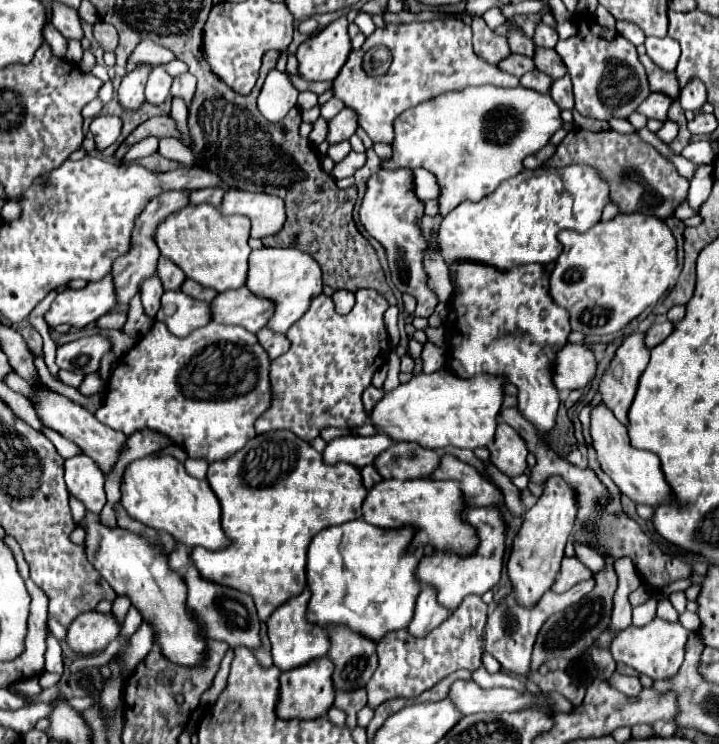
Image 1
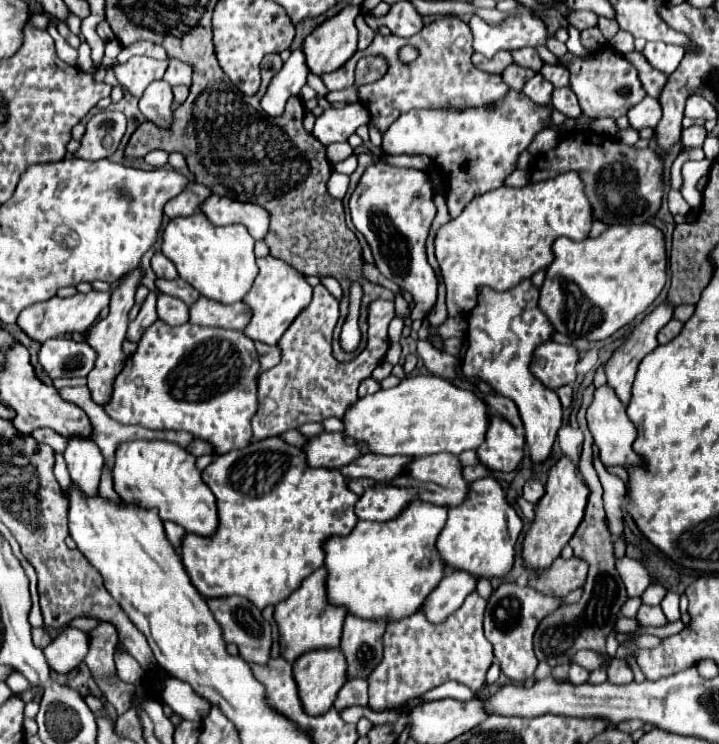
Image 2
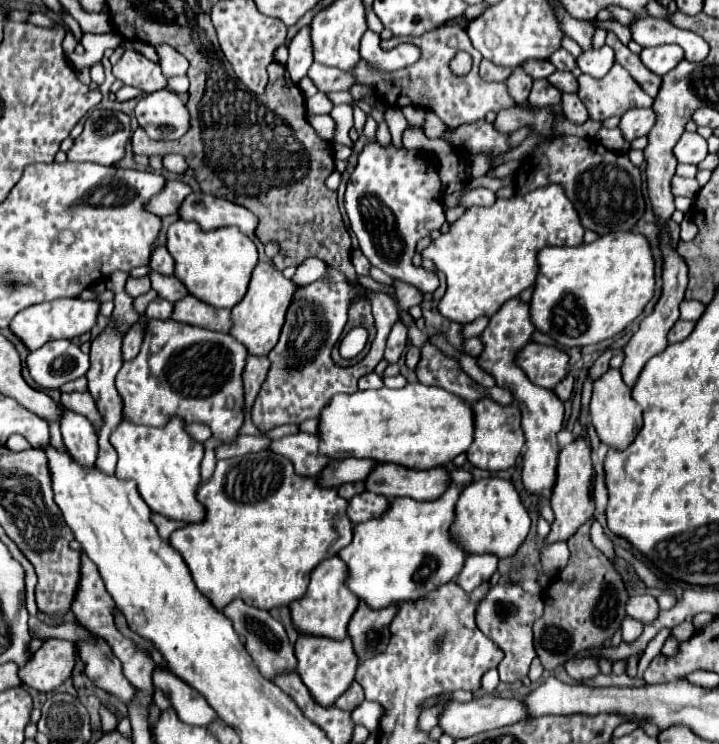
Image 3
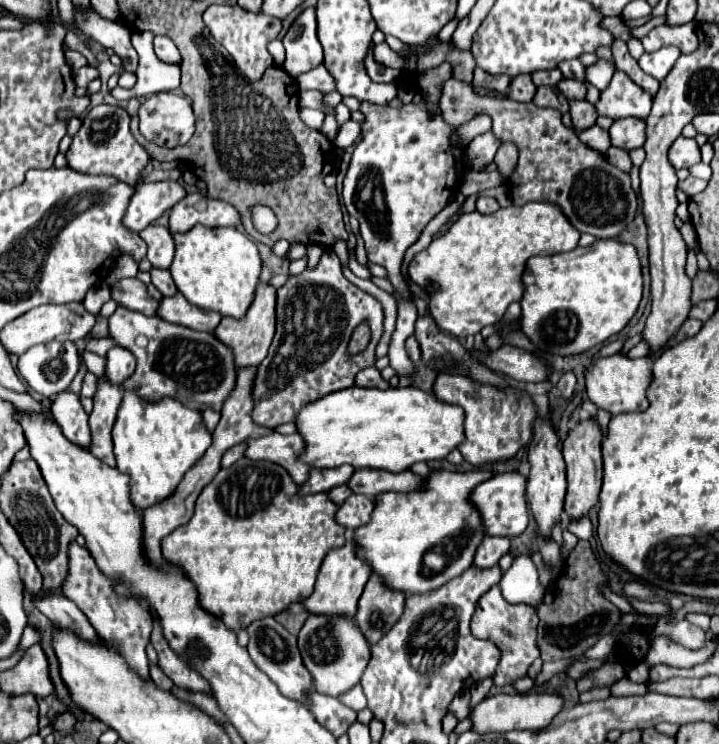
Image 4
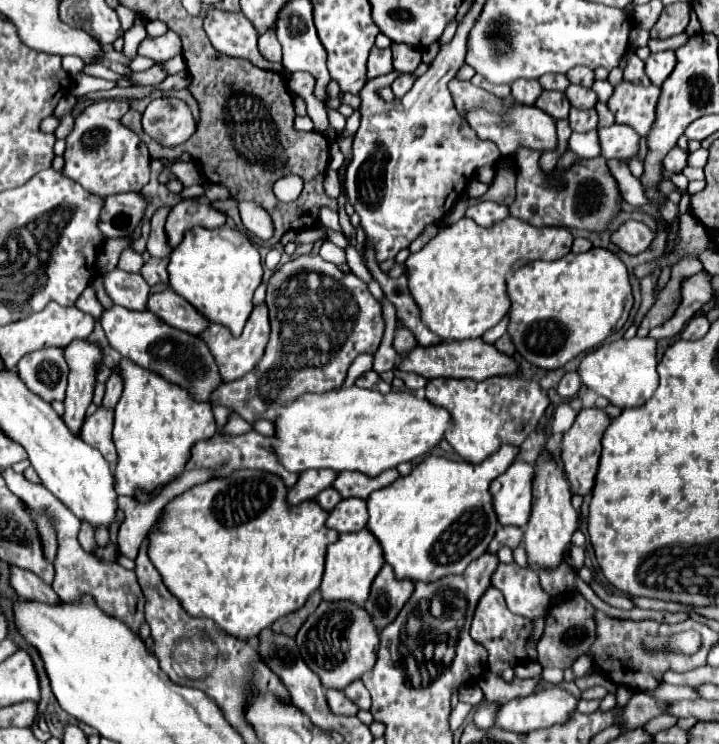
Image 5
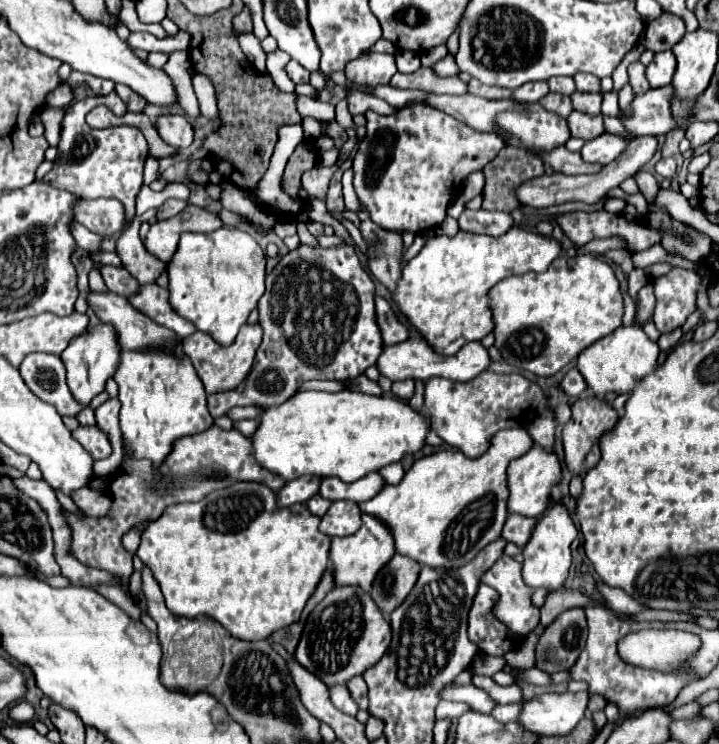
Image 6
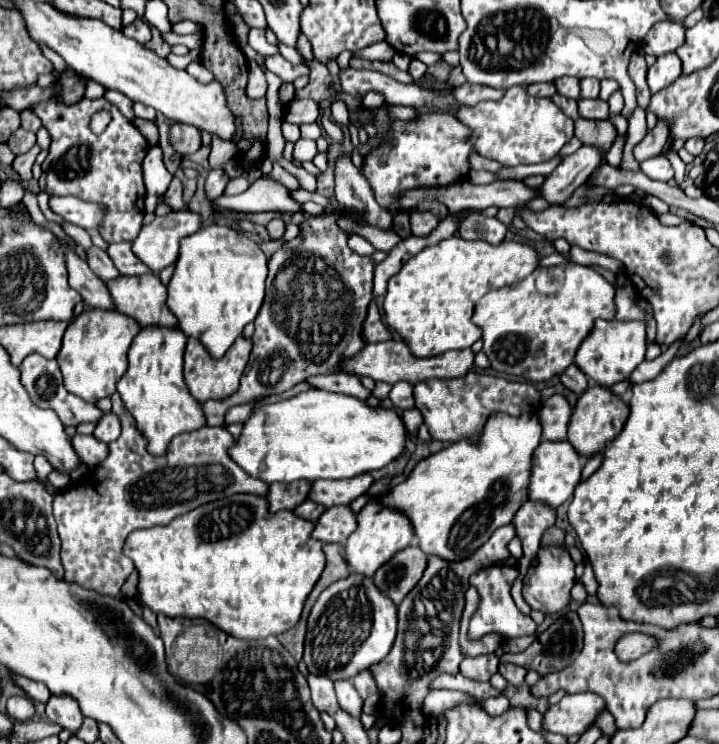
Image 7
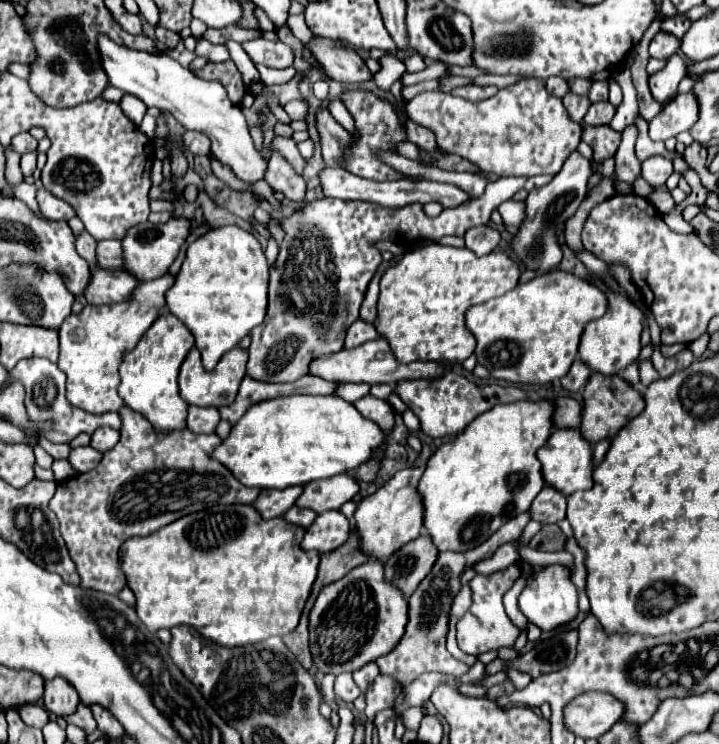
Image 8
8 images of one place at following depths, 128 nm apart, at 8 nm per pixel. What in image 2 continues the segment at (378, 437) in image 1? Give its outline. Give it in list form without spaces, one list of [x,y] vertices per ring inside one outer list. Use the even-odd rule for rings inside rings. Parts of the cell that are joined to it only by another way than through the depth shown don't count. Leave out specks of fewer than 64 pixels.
[[[322,432],[310,438],[304,452],[312,468],[342,468],[362,456],[362,450],[358,452],[354,442],[346,442],[342,432]]]

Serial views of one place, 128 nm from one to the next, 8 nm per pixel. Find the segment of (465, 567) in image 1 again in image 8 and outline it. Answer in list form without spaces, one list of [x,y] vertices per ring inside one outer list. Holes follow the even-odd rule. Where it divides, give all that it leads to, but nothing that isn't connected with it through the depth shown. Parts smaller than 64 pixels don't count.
[[[554,430],[548,442],[538,450],[544,484],[556,488],[564,496],[592,488],[592,448],[578,430]]]

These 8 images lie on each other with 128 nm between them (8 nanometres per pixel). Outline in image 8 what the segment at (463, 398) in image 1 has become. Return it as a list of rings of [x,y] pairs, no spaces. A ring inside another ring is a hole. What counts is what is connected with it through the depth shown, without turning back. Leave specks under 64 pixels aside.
[[[330,394],[330,396],[280,396],[272,400],[258,402],[250,406],[250,410],[238,420],[238,424],[232,428],[230,436],[214,448],[210,454],[218,462],[222,462],[244,486],[254,488],[286,488],[286,486],[304,486],[312,480],[332,478],[336,474],[344,474],[348,470],[354,470],[362,466],[362,462],[368,462],[368,458],[374,458],[378,448],[386,446],[386,434],[368,418],[362,418],[354,404],[346,402],[344,398]]]

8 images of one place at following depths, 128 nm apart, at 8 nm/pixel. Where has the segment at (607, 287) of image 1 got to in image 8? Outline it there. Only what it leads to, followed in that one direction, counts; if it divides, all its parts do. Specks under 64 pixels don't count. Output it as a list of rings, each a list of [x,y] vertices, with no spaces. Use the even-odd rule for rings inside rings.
[[[560,268],[518,284],[502,298],[476,304],[466,312],[466,326],[476,336],[478,362],[500,380],[548,384],[568,374],[584,326],[604,316],[608,296],[596,284]]]

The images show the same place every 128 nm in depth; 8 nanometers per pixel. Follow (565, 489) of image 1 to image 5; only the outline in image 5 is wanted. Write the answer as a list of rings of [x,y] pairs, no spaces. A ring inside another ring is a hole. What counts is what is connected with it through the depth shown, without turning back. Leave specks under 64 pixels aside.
[[[582,408],[580,414],[576,416],[576,422],[572,428],[564,434],[562,438],[562,462],[564,462],[564,472],[566,478],[572,486],[572,494],[578,496],[588,496],[590,490],[594,488],[594,476],[598,472],[598,462],[600,462],[600,450],[602,450],[602,434],[608,428],[610,420],[604,414],[604,410],[598,408]]]

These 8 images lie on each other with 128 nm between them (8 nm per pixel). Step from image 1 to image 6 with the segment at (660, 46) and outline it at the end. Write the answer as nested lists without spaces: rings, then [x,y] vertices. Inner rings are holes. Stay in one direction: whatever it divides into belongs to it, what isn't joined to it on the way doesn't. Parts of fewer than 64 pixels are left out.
[[[670,50],[654,54],[654,60],[646,66],[646,78],[652,88],[668,86],[676,70],[676,58]]]

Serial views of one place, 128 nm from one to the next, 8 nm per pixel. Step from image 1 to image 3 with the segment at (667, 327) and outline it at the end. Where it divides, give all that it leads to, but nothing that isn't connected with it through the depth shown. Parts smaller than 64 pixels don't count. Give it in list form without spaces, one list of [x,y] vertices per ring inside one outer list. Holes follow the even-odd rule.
[[[678,320],[670,332],[668,332],[668,344],[676,344],[676,342],[682,342],[694,328],[694,322],[686,322],[686,320]]]

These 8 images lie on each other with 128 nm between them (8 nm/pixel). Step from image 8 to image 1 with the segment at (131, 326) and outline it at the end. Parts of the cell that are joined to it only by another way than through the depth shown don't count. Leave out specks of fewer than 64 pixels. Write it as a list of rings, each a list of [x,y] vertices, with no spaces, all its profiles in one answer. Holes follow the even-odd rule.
[[[74,456],[66,460],[64,464],[64,478],[68,492],[80,500],[86,510],[100,514],[100,510],[106,504],[106,492],[104,492],[104,474],[98,470],[96,462],[86,456]]]

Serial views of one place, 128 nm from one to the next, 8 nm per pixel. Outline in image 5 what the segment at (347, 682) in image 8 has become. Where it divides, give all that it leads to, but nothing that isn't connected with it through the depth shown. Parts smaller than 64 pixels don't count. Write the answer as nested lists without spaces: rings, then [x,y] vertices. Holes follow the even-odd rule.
[[[328,690],[326,700],[328,700],[328,706],[330,706],[332,714],[336,714],[336,716],[356,716],[356,712],[358,712],[358,706],[354,706],[354,702],[350,702],[338,690]]]

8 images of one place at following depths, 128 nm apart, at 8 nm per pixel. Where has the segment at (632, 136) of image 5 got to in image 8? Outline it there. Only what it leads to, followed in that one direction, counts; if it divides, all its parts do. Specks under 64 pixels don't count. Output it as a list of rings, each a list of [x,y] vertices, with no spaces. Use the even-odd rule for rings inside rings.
[[[572,152],[566,158],[562,170],[558,174],[554,174],[554,178],[546,186],[532,190],[528,194],[528,198],[526,198],[526,220],[520,226],[516,240],[512,242],[516,260],[524,268],[534,270],[536,274],[544,274],[544,272],[558,266],[558,262],[562,258],[562,250],[560,250],[558,240],[554,236],[554,226],[558,222],[564,222],[568,216],[572,216],[574,210],[580,206],[582,198],[588,192],[588,180],[592,174],[594,174],[592,162],[584,156],[580,156],[578,152]]]

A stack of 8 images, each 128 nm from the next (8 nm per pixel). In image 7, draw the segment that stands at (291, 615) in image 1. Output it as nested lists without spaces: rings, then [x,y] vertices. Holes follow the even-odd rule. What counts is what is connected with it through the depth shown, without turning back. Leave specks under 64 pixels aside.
[[[376,500],[366,504],[358,514],[356,514],[356,520],[358,520],[358,528],[354,534],[350,534],[350,538],[344,542],[344,550],[342,550],[342,556],[348,564],[348,568],[356,574],[362,574],[362,576],[374,576],[374,572],[384,564],[388,562],[398,550],[406,548],[412,544],[414,540],[414,532],[412,532],[412,526],[408,522],[406,516],[398,514],[396,510],[390,510],[386,506],[380,506]]]

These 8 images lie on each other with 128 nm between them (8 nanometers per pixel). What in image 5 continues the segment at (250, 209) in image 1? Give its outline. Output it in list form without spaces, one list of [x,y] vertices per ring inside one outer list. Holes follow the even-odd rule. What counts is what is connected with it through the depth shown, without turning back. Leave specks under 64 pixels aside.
[[[180,200],[168,214],[166,220],[166,234],[172,246],[182,242],[182,234],[192,226],[204,228],[220,228],[226,224],[226,214],[212,208],[208,202],[198,200]]]

